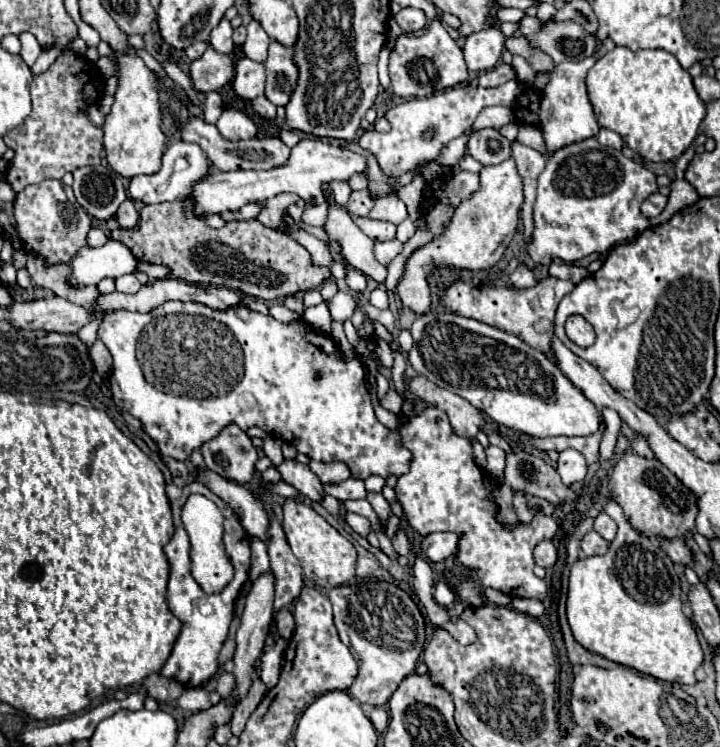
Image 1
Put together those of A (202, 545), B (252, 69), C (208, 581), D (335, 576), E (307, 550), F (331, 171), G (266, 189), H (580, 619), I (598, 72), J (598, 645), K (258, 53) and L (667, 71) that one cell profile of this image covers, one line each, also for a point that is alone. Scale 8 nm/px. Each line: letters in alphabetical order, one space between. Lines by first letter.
A C
B
D E
F G
H J
I L
K

